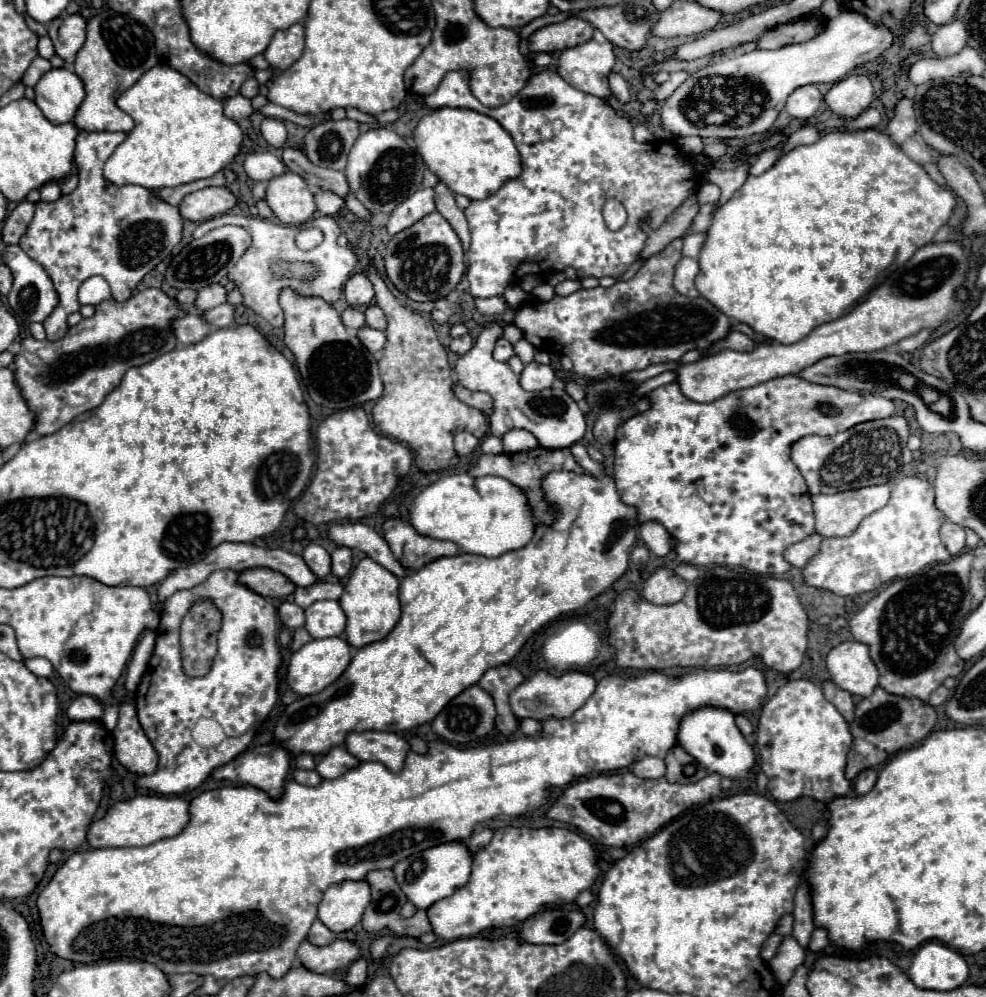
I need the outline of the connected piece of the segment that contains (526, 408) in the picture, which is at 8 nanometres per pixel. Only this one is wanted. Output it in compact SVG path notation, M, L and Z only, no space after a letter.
M501 325L485 327L475 341L473 349L459 357L455 371L459 377L459 383L471 391L483 391L489 393L493 399L493 413L489 415L489 429L491 435L503 437L509 429L525 429L533 433L539 441L539 447L545 449L565 449L577 443L585 435L585 417L577 403L565 393L561 385L543 389L539 393L529 393L519 385L519 377L511 371L507 363L493 359L493 347L495 341L503 337Z

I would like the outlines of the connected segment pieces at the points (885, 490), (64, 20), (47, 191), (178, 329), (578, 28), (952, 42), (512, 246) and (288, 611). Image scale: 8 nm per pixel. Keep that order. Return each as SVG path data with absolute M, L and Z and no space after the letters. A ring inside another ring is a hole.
M873 485L873 487L863 487L863 489L851 489L851 491L843 491L843 493L835 493L835 495L813 495L815 531L823 537L851 535L867 515L881 509L887 501L889 501L889 485Z
M63 13L47 25L47 31L55 53L65 61L65 67L71 67L77 51L85 41L85 19L81 15Z
M57 181L45 183L45 185L39 189L39 193L41 193L41 199L43 199L43 201L57 201L57 199L61 197L61 189L59 189L59 183L57 183Z
M183 315L173 321L173 333L179 345L199 343L209 333L209 323L199 315Z
M571 17L563 23L553 23L531 33L529 51L531 53L563 51L563 49L581 45L589 41L591 37L593 37L593 25L579 17Z
M961 21L941 25L931 39L931 49L937 57L949 57L959 53L967 45L967 29Z
M466 70L449 71L435 93L425 97L405 97L399 111L407 111L407 103L417 101L429 109L441 107L465 107L485 113L501 123L513 137L521 155L521 173L509 179L497 193L483 201L471 201L465 209L465 217L471 229L471 245L467 249L467 279L469 293L477 299L495 297L505 291L507 285L517 285L525 275L549 275L553 271L565 271L573 267L581 279L585 277L619 277L639 257L645 243L641 229L643 221L657 229L663 221L693 193L703 181L703 173L693 167L679 145L663 139L657 143L637 143L633 139L633 123L619 115L605 99L573 89L555 71L539 71L529 83L505 105L489 109L483 107L471 93L469 73ZM615 197L627 209L627 223L619 231L611 231L601 215L607 199Z
M283 601L281 603L281 607L279 607L279 619L289 629L297 629L297 627L303 627L305 625L303 609L297 607L295 603L289 603L289 601Z

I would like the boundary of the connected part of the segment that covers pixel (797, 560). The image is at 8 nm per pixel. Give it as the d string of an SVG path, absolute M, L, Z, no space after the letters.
M811 533L809 537L805 537L803 541L795 543L795 545L789 545L785 549L785 557L787 557L787 563L791 563L793 567L801 569L819 549L819 543L821 543L821 537L817 533Z

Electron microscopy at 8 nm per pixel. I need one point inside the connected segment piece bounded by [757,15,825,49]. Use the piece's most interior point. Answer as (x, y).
(806, 28)

